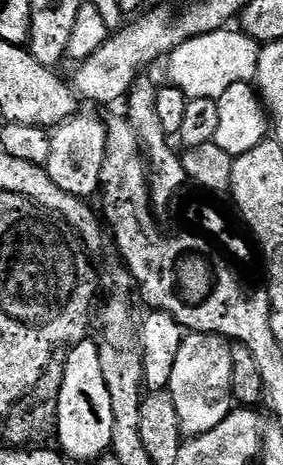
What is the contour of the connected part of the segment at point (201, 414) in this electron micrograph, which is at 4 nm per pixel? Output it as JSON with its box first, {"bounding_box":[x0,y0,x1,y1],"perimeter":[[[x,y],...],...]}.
{"bounding_box":[169,331,233,438],"perimeter":[[[192,331],[184,336],[181,351],[177,351],[177,363],[173,363],[173,379],[169,386],[184,438],[200,437],[205,431],[213,431],[213,427],[233,411],[231,347],[232,342],[217,333]]]}

